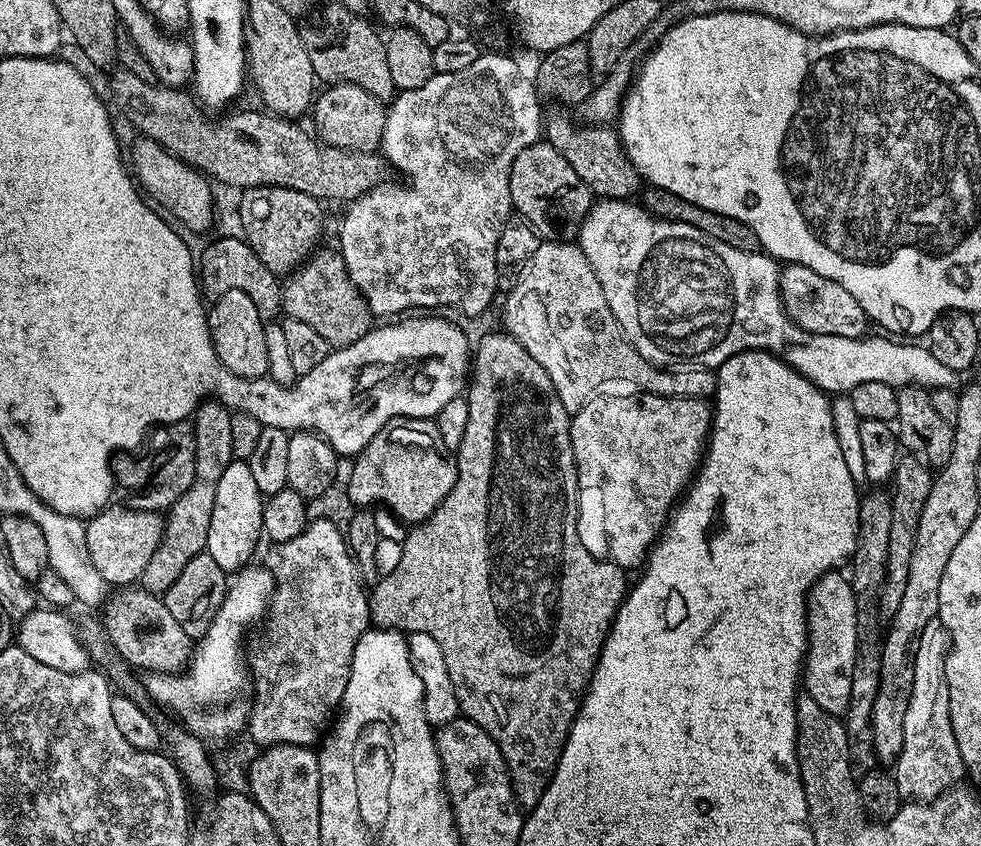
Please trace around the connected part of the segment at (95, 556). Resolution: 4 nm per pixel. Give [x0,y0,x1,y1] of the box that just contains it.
[85,506,165,586]

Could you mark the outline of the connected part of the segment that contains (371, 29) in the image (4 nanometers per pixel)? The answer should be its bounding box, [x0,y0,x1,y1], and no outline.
[300,2,397,102]

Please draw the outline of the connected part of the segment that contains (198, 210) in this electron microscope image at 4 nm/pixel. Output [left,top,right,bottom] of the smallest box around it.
[130,138,216,232]

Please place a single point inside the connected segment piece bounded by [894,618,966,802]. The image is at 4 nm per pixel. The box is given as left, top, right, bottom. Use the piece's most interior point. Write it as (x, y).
(929, 764)

